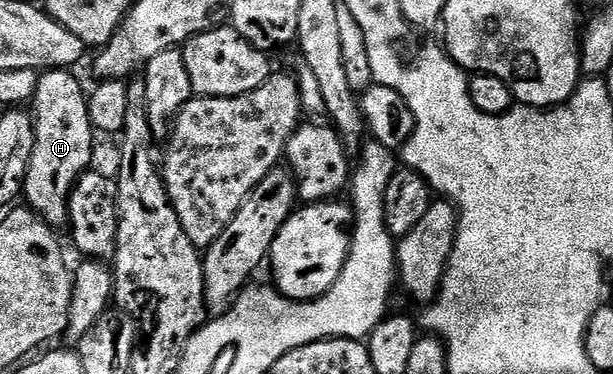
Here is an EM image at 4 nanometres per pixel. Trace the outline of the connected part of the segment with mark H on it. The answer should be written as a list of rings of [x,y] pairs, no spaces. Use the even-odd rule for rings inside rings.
[[[68,68],[41,73],[36,94],[30,103],[30,114],[34,119],[34,152],[30,156],[30,164],[24,177],[22,198],[23,201],[28,201],[27,209],[34,212],[35,217],[53,228],[59,228],[68,222],[68,199],[72,196],[72,189],[91,167],[88,165],[92,162],[94,127],[88,111],[88,98],[86,90],[84,94],[79,80],[72,73]]]

